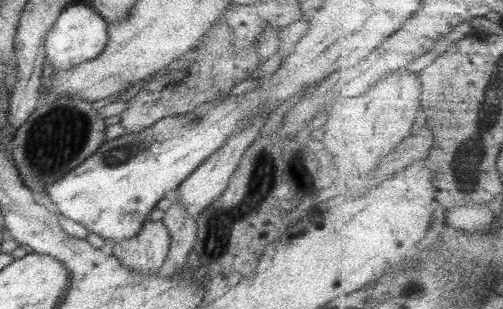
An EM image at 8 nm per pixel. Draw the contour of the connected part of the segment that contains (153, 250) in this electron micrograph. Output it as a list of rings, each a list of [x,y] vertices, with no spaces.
[[[148,218],[143,222],[142,228],[132,238],[115,242],[109,252],[117,256],[126,268],[133,270],[136,274],[156,275],[166,260],[170,243],[171,236],[163,221],[154,221]]]

